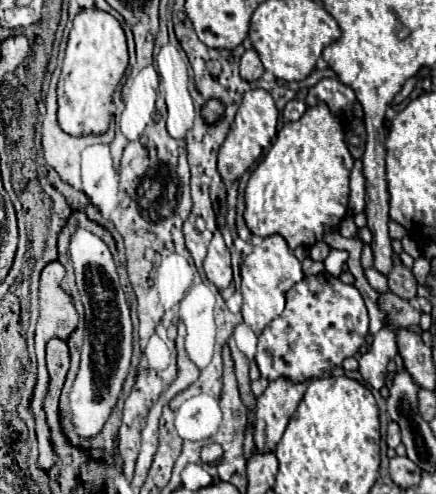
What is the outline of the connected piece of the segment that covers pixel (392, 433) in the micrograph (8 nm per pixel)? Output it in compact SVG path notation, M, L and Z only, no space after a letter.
M390 420L390 422L388 422L386 444L388 444L388 448L396 448L396 446L400 444L400 426L398 426L394 420Z

